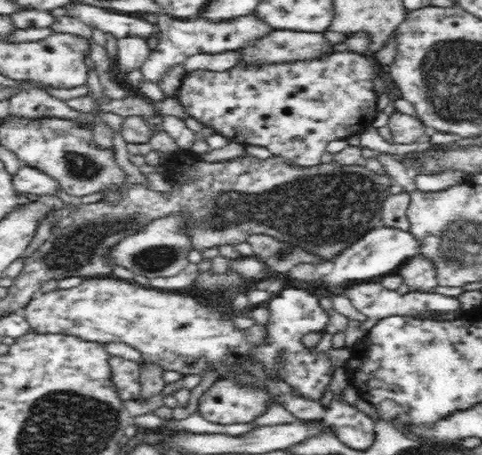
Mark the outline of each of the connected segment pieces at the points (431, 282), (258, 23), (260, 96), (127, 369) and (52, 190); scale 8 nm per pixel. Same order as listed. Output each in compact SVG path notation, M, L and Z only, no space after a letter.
M414 256L398 269L398 275L403 278L411 292L436 292L436 271L431 262L421 256Z
M255 12L230 20L218 20L218 22L205 20L202 17L188 20L176 19L165 13L158 15L157 26L162 30L163 36L157 44L157 50L151 52L148 61L140 68L144 79L155 84L158 84L158 80L169 66L183 63L190 56L242 51L277 32L276 28L259 18Z
M333 52L312 60L244 63L225 72L202 69L187 72L176 98L188 116L213 128L216 133L244 146L265 147L273 156L308 168L321 163L330 142L348 140L372 124L380 109L377 106L377 77L383 72L380 65L352 52Z
M113 355L108 357L107 363L110 367L111 384L121 400L137 400L141 393L138 363Z
M22 166L12 178L16 192L36 194L43 200L46 196L58 196L62 192L60 181L37 168Z

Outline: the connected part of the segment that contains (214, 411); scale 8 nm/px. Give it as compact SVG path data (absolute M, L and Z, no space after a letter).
M230 380L215 381L200 396L198 411L217 424L251 422L270 408L271 398L263 390L242 389Z

